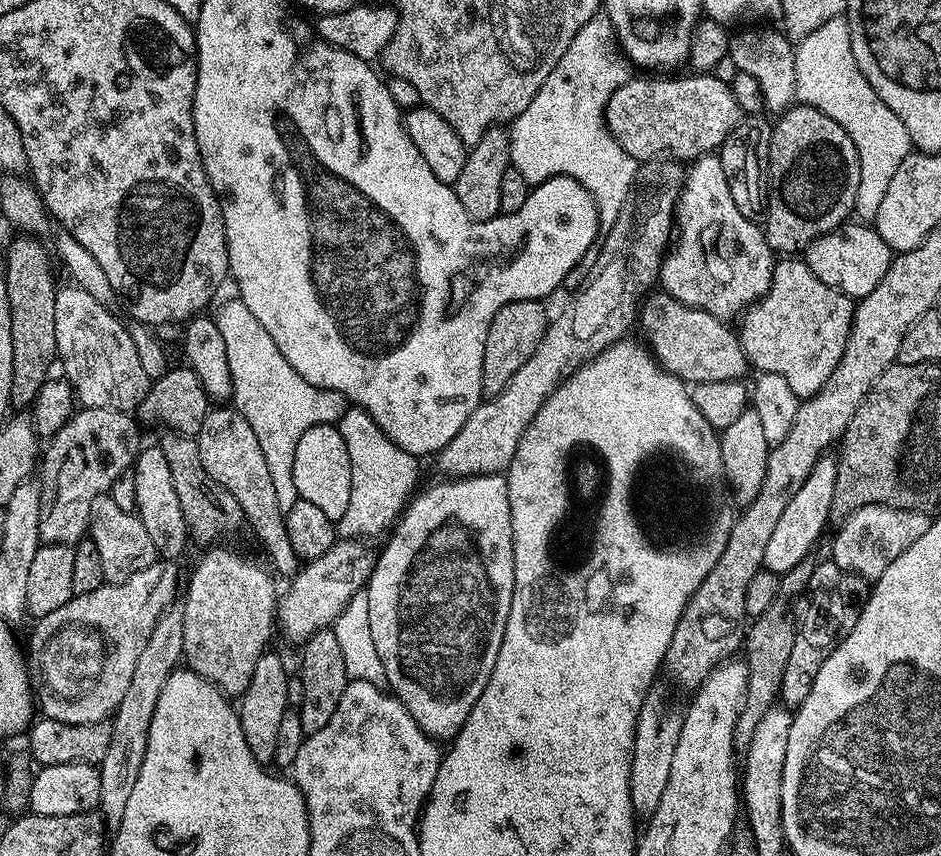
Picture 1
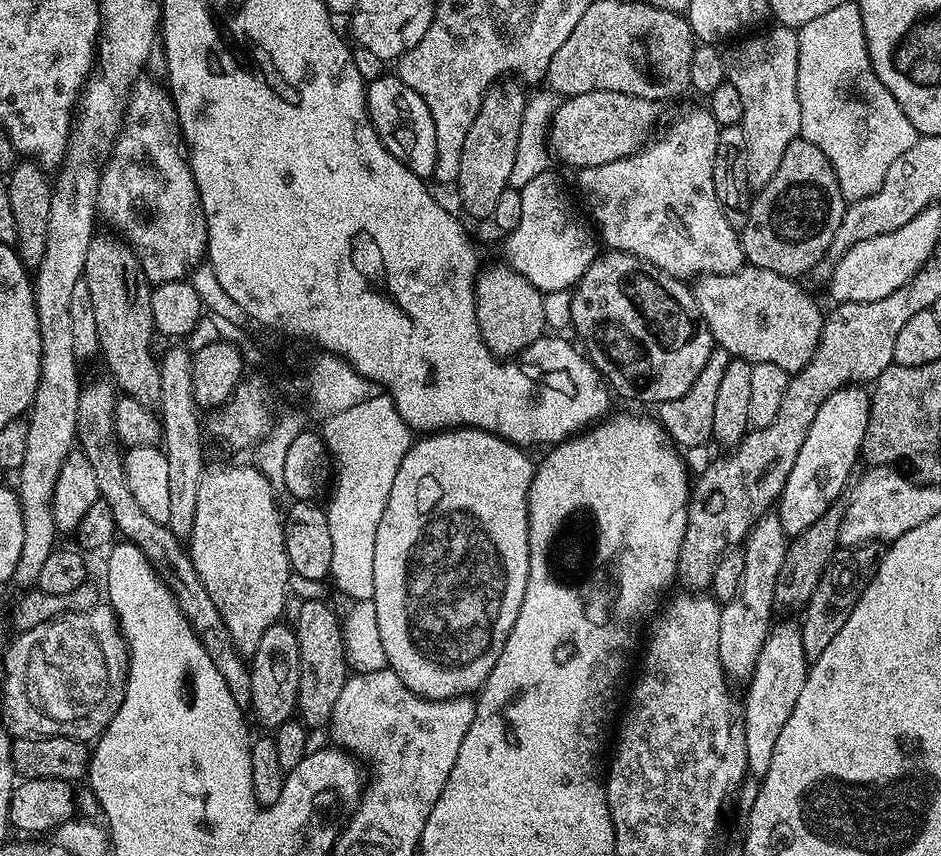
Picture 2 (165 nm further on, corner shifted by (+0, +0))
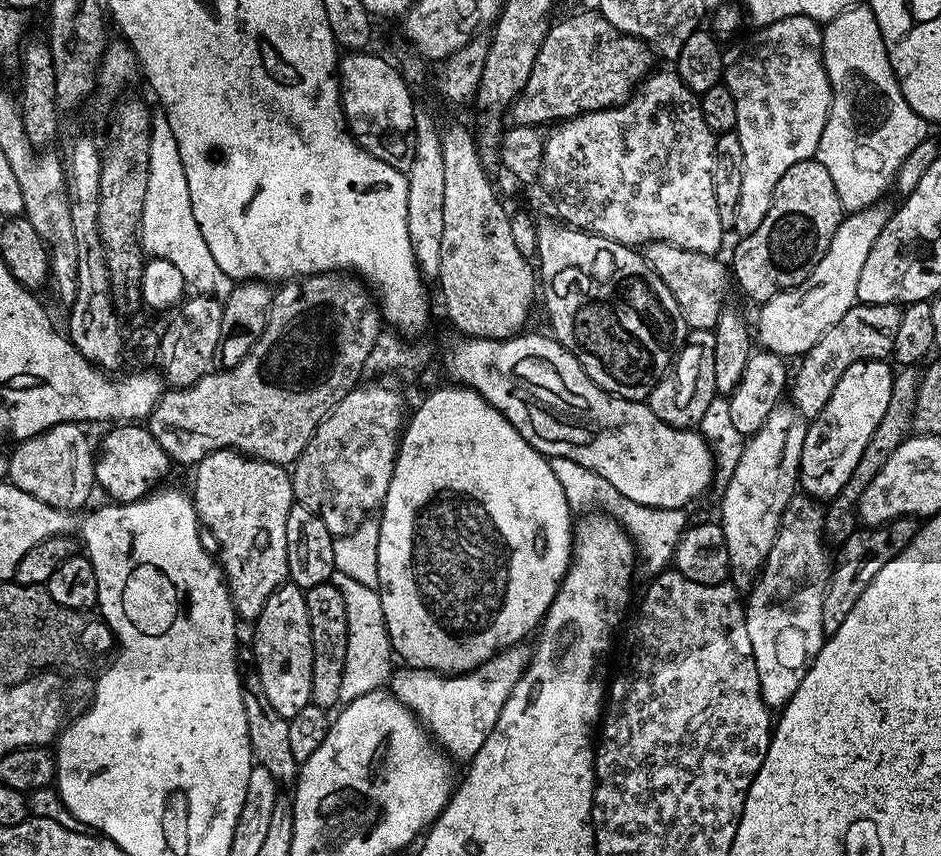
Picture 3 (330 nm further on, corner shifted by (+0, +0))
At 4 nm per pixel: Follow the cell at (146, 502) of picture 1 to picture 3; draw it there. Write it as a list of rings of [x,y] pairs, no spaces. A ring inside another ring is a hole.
[[[120,422],[104,436],[94,452],[96,466],[96,488],[108,495],[109,501],[129,504],[147,496],[161,483],[160,479],[168,472],[170,461],[166,450],[158,446],[154,434],[140,422]]]

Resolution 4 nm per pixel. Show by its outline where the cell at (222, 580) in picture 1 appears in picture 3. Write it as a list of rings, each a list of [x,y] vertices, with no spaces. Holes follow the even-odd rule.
[[[219,448],[216,452],[206,454],[206,458],[202,458],[199,464],[195,465],[196,481],[190,487],[190,495],[192,497],[192,505],[196,507],[196,518],[210,535],[216,539],[216,544],[220,547],[218,551],[218,563],[224,569],[224,583],[228,585],[228,593],[232,599],[232,605],[236,611],[237,617],[241,621],[255,622],[258,614],[262,614],[262,606],[266,606],[266,598],[270,598],[270,594],[274,594],[274,590],[278,590],[281,584],[288,580],[288,547],[286,546],[286,518],[288,511],[291,510],[294,497],[292,495],[292,477],[287,467],[271,464],[265,460],[256,460],[253,456],[245,456],[242,452],[233,452],[231,448]]]

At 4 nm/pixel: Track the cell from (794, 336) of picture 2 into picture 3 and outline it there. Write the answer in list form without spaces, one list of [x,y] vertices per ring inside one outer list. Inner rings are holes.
[[[651,243],[643,249],[642,255],[649,266],[662,278],[670,294],[674,294],[678,302],[678,310],[682,310],[682,318],[686,318],[689,329],[715,329],[720,313],[726,307],[724,291],[730,288],[730,268],[715,255],[707,256],[701,252],[691,252],[673,244]]]

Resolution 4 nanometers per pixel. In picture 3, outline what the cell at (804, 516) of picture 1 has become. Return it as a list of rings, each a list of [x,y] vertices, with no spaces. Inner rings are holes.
[[[887,359],[854,362],[838,378],[838,386],[834,386],[826,406],[822,406],[822,414],[811,417],[806,442],[802,442],[798,484],[813,500],[830,502],[850,482],[850,474],[854,474],[866,442],[870,442],[870,434],[874,434],[882,414],[886,414],[886,406],[890,406],[894,368],[888,363]]]

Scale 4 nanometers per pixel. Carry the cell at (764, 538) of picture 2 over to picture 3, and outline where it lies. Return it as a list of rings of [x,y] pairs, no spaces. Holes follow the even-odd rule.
[[[791,403],[777,406],[762,427],[747,437],[730,484],[718,501],[718,523],[726,538],[726,554],[730,554],[730,582],[737,590],[748,590],[755,584],[770,546],[774,546],[782,514],[797,495],[802,442],[806,442],[808,425],[806,417]]]

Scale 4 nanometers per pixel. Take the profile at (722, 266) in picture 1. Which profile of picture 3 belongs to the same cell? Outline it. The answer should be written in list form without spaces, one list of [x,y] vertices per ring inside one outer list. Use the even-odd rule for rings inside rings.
[[[668,70],[668,72],[653,71],[647,78],[641,80],[635,92],[629,97],[624,104],[620,104],[614,108],[598,109],[597,112],[586,112],[580,116],[575,116],[572,119],[567,119],[563,122],[557,123],[555,127],[547,133],[544,141],[544,153],[542,154],[542,166],[540,167],[540,179],[538,181],[539,187],[544,187],[548,191],[548,196],[552,199],[552,204],[556,207],[555,215],[559,217],[563,223],[567,224],[570,228],[579,228],[581,232],[593,232],[595,236],[601,236],[602,238],[610,238],[614,242],[619,244],[626,244],[629,246],[647,246],[653,242],[658,244],[673,244],[679,248],[685,248],[691,252],[701,252],[707,256],[719,253],[720,243],[723,242],[724,236],[726,236],[726,230],[722,226],[722,221],[718,218],[718,202],[714,198],[714,182],[712,181],[712,167],[714,166],[714,146],[716,145],[717,133],[710,130],[710,126],[706,126],[706,121],[702,119],[702,110],[700,109],[700,102],[697,93],[692,92],[689,88],[681,82],[679,76],[675,71]]]

